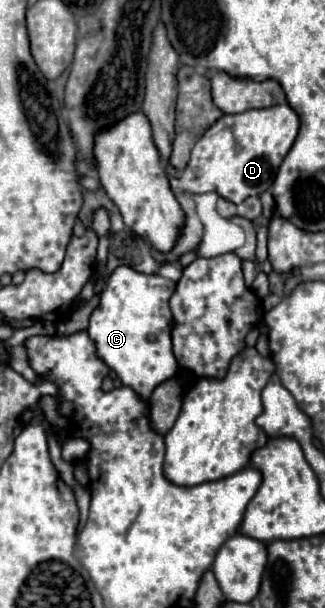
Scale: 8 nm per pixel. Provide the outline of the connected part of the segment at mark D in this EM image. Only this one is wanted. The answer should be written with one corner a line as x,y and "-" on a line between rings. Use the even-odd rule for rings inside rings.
288,104
226,114
194,144
188,166
172,178
172,186
188,194
216,192
234,204
240,204
248,196
260,196
272,186
284,156
298,136
298,128
300,120

